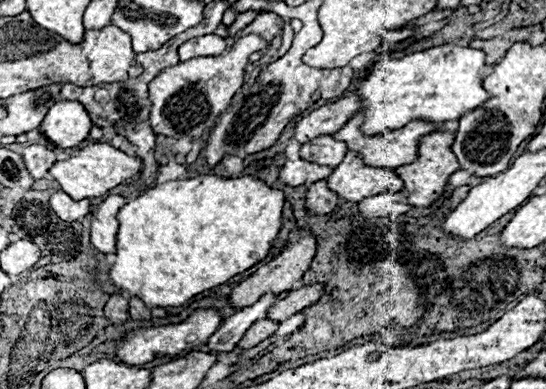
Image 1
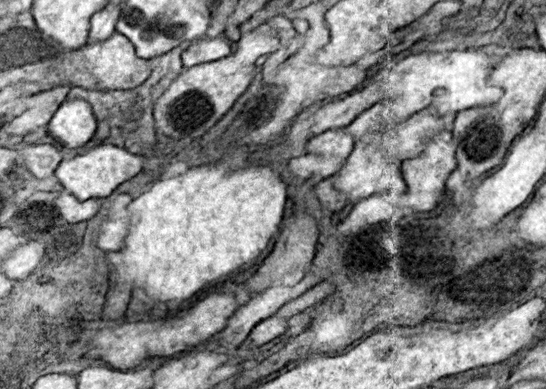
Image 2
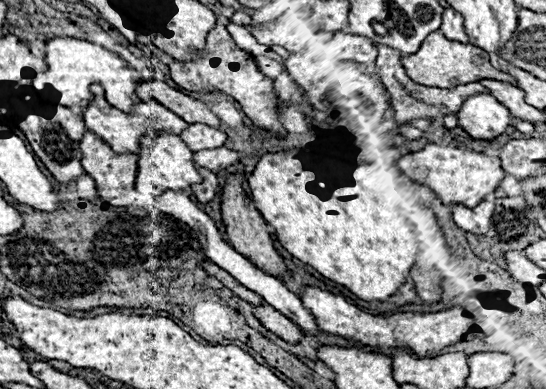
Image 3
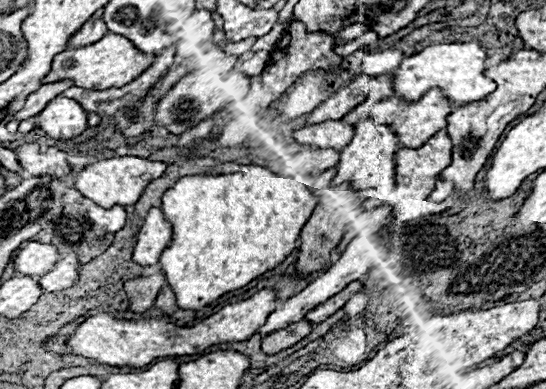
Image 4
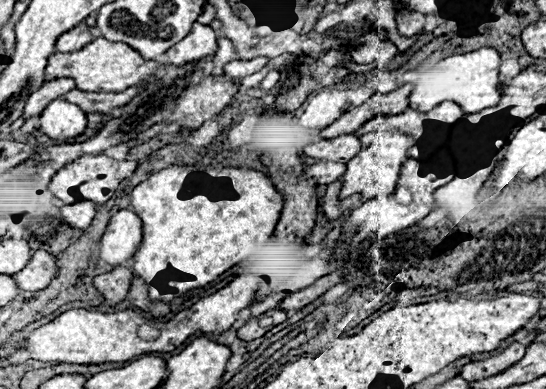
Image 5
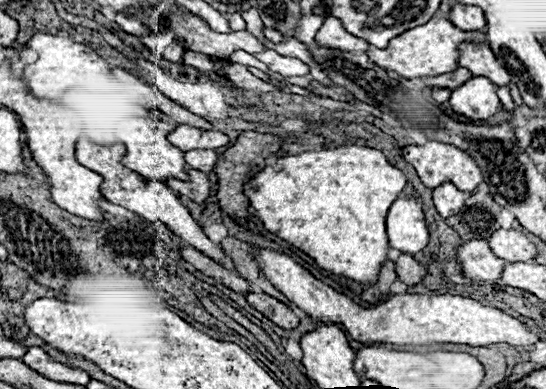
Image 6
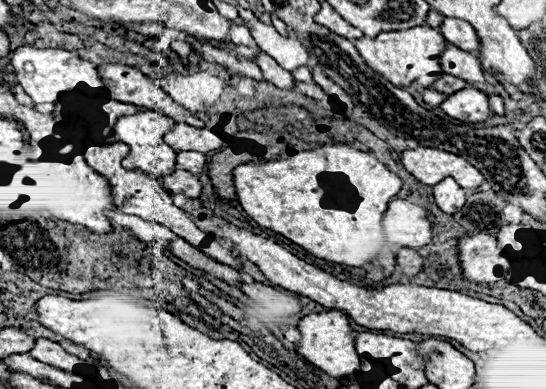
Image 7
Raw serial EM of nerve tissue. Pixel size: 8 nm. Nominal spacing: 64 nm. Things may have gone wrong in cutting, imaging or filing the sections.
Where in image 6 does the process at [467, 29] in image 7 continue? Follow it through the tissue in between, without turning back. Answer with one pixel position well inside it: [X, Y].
[470, 20]

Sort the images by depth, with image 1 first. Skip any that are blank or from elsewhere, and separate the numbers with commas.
1, 2, 3, 4, 5, 6, 7

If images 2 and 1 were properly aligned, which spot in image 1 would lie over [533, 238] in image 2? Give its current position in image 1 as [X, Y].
[525, 237]

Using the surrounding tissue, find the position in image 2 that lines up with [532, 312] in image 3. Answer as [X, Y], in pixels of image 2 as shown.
[23, 313]

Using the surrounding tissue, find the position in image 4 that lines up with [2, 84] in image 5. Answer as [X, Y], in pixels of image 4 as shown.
[7, 81]

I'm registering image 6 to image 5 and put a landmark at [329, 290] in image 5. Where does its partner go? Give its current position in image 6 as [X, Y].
[207, 276]

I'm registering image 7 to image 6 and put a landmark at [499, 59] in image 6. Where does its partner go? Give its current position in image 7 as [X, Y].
[490, 74]

